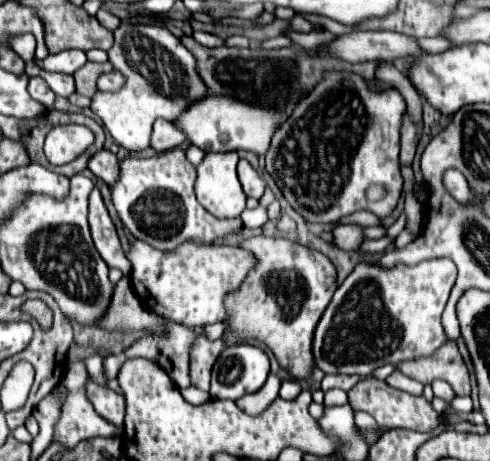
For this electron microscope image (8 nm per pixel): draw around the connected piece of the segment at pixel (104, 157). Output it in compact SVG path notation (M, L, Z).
M101 150L89 160L89 170L105 184L115 184L115 180L119 178L119 160L113 152Z

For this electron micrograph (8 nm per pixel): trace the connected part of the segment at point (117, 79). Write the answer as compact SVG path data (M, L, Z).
M109 72L109 74L103 74L97 82L97 88L99 90L117 90L121 84L123 84L123 76L117 74L117 72Z

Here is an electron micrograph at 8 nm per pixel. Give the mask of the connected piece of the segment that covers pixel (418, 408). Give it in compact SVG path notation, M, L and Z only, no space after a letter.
M365 378L359 380L357 386L353 386L347 393L348 400L353 404L355 411L369 412L377 424L383 430L393 430L393 428L407 428L407 430L419 430L419 432L431 432L433 428L437 428L441 422L443 424L457 424L463 422L459 418L447 418L443 414L437 414L431 406L431 402L427 402L423 396L413 396L407 392L401 392L397 388L391 388L387 382L383 380L373 380L373 378Z

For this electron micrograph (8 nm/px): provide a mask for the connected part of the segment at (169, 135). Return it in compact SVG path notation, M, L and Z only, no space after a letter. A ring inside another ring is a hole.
M159 118L155 120L153 124L153 134L151 134L151 148L155 152L165 152L165 150L171 150L171 148L177 148L181 146L185 140L185 134L181 134L181 130L173 128L171 122Z

